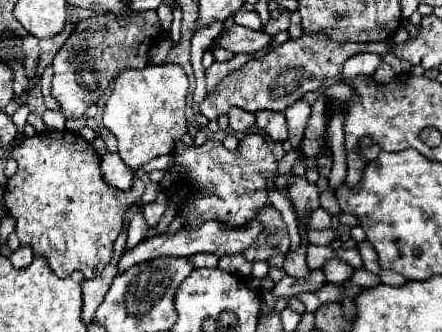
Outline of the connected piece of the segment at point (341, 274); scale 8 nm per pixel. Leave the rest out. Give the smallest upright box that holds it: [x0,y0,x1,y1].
[323,257,355,283]

